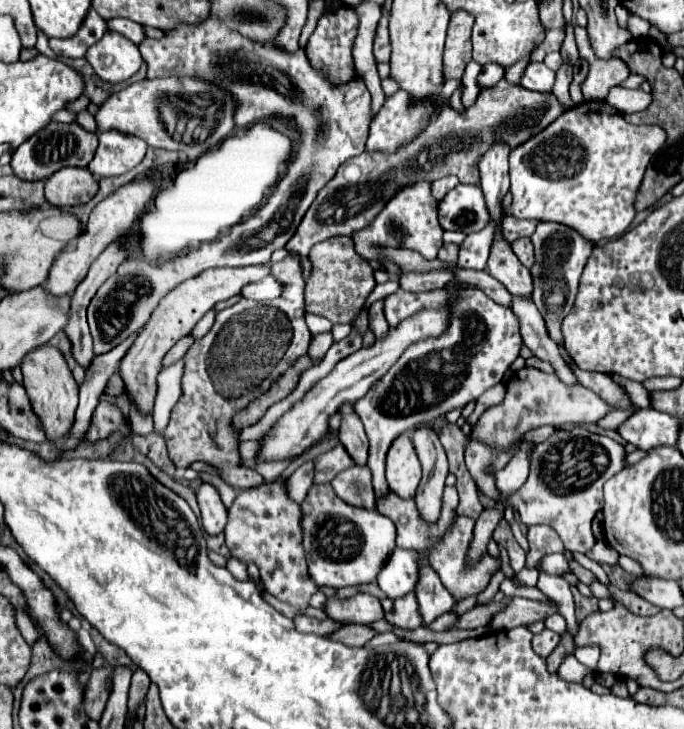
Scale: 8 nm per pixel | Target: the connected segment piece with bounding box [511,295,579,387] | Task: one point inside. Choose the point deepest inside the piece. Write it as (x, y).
(535, 336)

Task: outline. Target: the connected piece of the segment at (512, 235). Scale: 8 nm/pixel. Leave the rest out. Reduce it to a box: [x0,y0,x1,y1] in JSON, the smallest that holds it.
[503,215,539,243]

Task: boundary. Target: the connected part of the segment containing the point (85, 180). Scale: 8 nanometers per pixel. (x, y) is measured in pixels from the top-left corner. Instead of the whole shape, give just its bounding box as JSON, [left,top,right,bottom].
[45,169,99,207]

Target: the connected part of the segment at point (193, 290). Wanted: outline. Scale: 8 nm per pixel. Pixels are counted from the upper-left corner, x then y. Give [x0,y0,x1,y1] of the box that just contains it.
[119,263,271,413]

